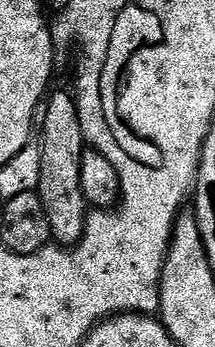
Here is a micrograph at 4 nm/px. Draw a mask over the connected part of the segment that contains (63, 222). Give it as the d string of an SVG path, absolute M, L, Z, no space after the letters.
M53 90L43 104L45 119L38 127L41 147L41 181L38 194L50 220L53 240L65 249L71 249L84 236L90 214L88 202L82 193L82 157L86 150L82 121L78 121L76 96L71 90Z

